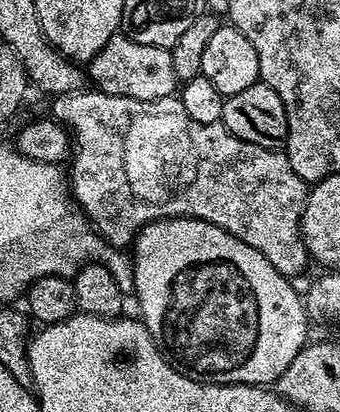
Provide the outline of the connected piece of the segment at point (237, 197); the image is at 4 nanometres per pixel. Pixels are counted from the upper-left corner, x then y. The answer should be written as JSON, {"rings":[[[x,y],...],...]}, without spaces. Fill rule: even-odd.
{"rings":[[[86,88],[76,94],[59,94],[51,102],[54,103],[48,110],[49,117],[72,131],[68,190],[81,213],[90,220],[99,217],[96,162],[102,162],[102,178],[106,178],[104,193],[110,194],[110,198],[122,198],[122,206],[130,206],[130,210],[118,210],[118,202],[114,202],[114,210],[110,210],[111,224],[101,220],[95,223],[95,231],[115,249],[129,247],[141,227],[153,222],[150,214],[154,214],[154,210],[146,210],[142,202],[134,206],[134,194],[130,194],[130,186],[126,186],[126,178],[122,178],[122,130],[130,126],[134,114],[148,111],[150,118],[138,122],[138,130],[130,131],[134,138],[142,138],[142,130],[146,130],[154,142],[190,142],[190,158],[198,158],[198,166],[190,166],[194,186],[182,194],[182,202],[174,202],[173,217],[199,218],[224,228],[232,236],[244,240],[244,244],[256,248],[272,268],[287,276],[301,274],[307,269],[308,255],[300,227],[308,184],[292,172],[292,164],[282,150],[248,144],[248,140],[232,136],[221,122],[196,124],[196,120],[186,122],[182,114],[160,113],[178,110],[174,101],[170,106],[154,106],[155,100],[132,100],[128,96],[112,96],[97,88]]]}

